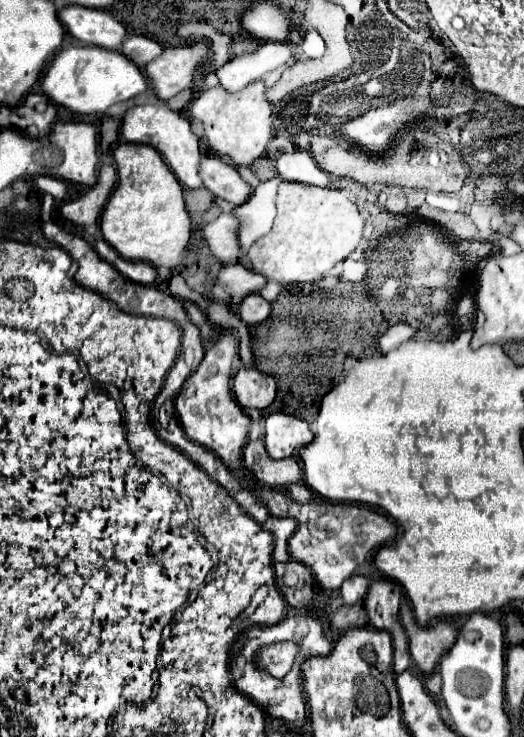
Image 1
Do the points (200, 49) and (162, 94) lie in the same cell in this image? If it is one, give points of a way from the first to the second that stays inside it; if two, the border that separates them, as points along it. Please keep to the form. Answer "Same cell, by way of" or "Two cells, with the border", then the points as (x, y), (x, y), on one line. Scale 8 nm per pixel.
Same cell, by way of (164, 88)

